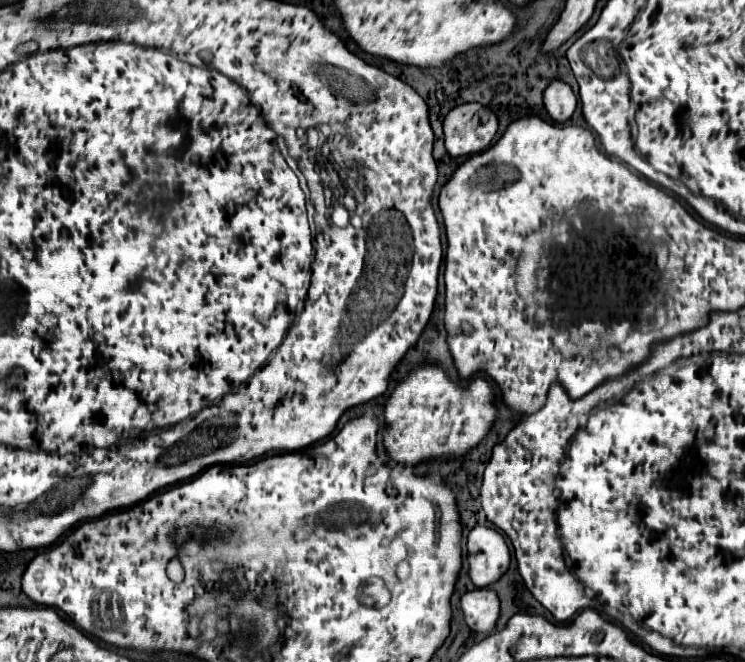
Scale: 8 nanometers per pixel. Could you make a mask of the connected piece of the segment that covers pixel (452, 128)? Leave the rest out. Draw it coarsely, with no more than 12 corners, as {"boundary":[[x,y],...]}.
{"boundary":[[480,103],[454,107],[444,119],[446,149],[466,157],[490,147],[498,119],[478,119]]}

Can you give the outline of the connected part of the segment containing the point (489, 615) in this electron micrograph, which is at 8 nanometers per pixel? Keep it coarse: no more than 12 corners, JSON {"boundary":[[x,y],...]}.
{"boundary":[[492,589],[460,597],[472,631],[490,633],[500,613]]}

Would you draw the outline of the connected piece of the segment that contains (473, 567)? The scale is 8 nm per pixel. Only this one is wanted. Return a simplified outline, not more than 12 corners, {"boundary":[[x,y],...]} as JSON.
{"boundary":[[490,527],[466,541],[468,577],[476,587],[498,581],[510,551]]}

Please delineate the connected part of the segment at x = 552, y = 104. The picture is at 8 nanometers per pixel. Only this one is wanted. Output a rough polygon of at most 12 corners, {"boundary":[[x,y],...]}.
{"boundary":[[552,81],[544,107],[552,121],[568,121],[576,109],[570,85]]}

